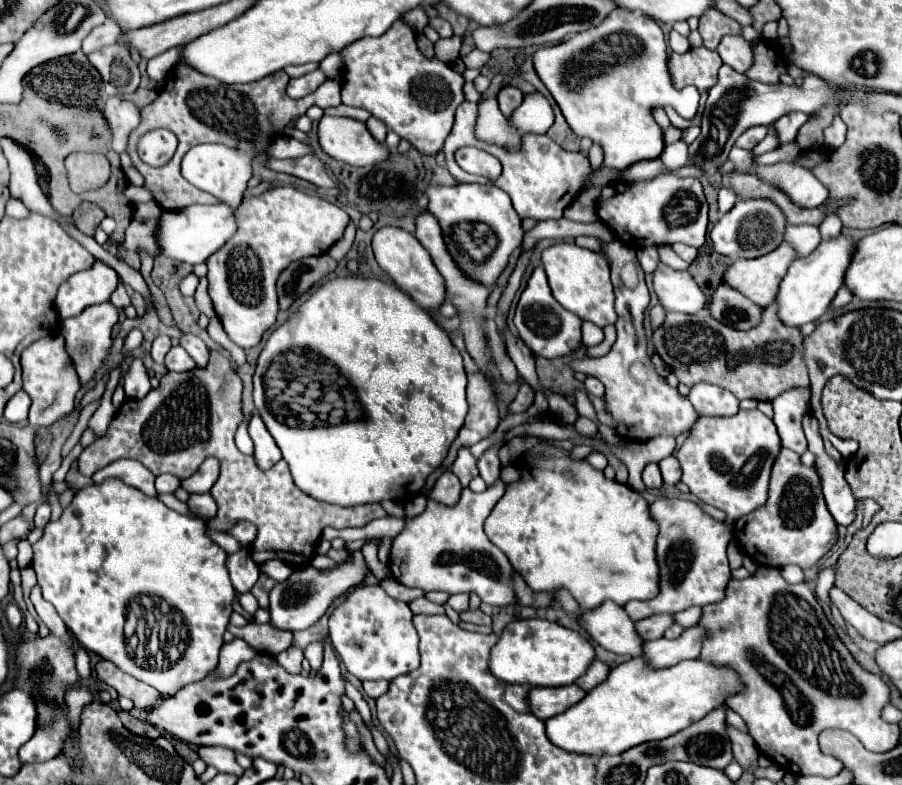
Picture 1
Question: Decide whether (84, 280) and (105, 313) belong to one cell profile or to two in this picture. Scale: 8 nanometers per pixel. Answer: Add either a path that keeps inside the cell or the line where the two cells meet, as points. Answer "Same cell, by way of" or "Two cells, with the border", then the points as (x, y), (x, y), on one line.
Two cells, with the border (62, 320), (80, 315), (87, 307), (90, 307), (91, 305), (106, 303), (107, 301), (110, 301)

